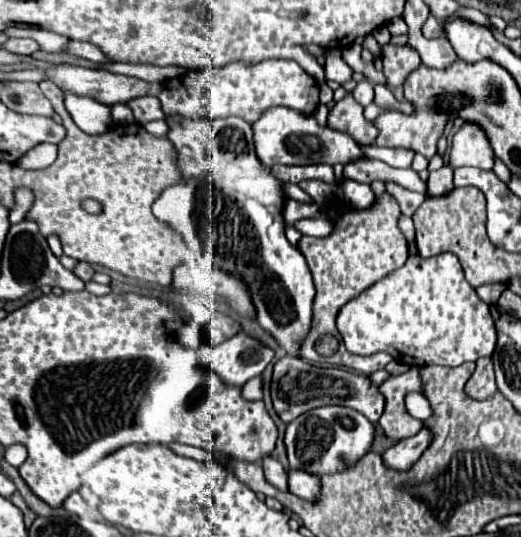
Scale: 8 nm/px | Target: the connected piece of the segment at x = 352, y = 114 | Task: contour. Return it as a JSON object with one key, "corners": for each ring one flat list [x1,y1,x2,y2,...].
{"corners":[[349,92,331,108,327,126,353,136,361,144,373,144,377,136,377,128,373,126,373,122,367,122,363,118,363,106,355,102]]}

